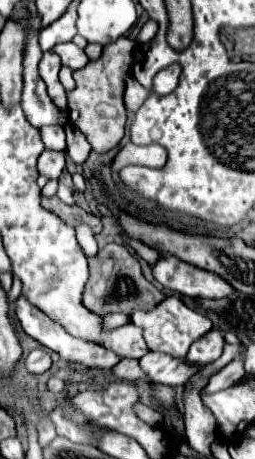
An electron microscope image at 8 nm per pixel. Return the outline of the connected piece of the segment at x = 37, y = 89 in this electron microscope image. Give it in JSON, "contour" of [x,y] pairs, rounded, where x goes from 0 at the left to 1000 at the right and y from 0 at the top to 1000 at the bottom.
{"contour":[[[149,76],[118,85],[118,102],[102,102],[102,137],[94,137],[94,194],[86,194],[86,237],[118,272],[141,281],[204,268],[235,268],[235,242],[212,233],[204,216],[180,207],[180,185],[149,163],[149,133],[165,124]]]}

